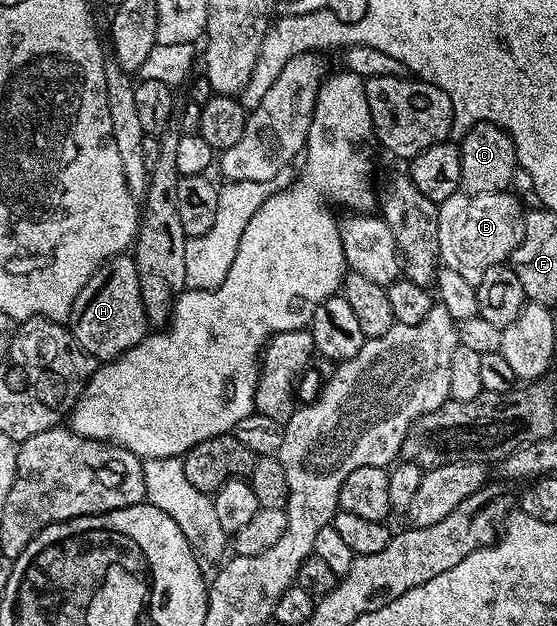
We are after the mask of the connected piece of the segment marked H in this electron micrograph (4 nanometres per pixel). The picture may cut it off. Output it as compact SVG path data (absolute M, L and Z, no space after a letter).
M127 253L116 255L103 262L86 280L82 292L72 305L70 329L76 343L92 358L101 363L111 362L114 358L134 348L150 333L150 323L144 305L142 292L138 288L138 268L135 257Z

